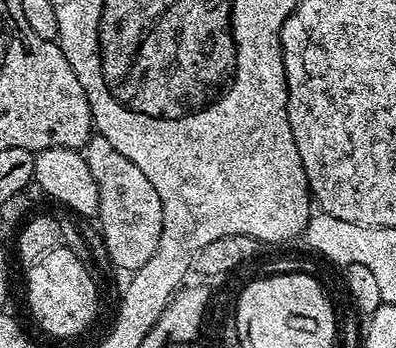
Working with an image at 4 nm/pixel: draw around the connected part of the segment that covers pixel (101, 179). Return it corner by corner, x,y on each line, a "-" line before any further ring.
91,136
84,156
88,171
92,171
92,179
96,179
96,191
100,193
96,222
102,228
102,245
111,263
125,271
144,267
144,263
156,255
164,227
164,207
160,195
156,195
156,187
152,187
151,181
140,172
140,167
136,167
132,159
120,155
108,139

